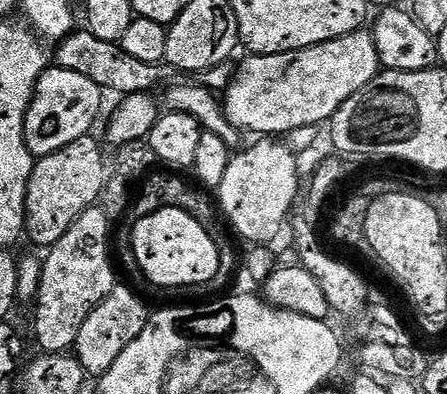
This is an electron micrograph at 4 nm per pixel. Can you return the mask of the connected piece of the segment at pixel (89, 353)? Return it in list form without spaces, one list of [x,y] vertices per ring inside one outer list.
[[[116,286],[115,290],[109,293],[109,297],[105,297],[105,301],[101,301],[101,305],[97,305],[93,313],[89,313],[85,325],[81,325],[81,333],[77,333],[73,354],[88,376],[104,375],[113,365],[113,361],[117,361],[117,357],[125,353],[129,341],[136,339],[141,329],[145,329],[148,318],[149,310],[147,311],[146,305],[129,288]]]

